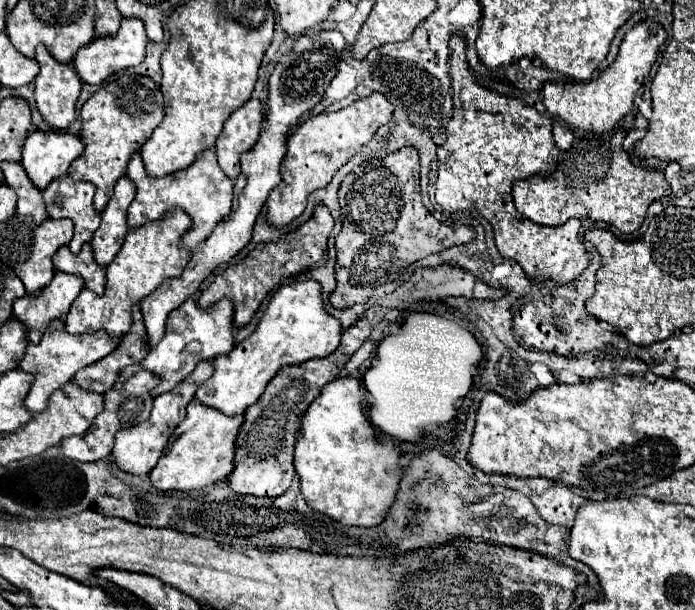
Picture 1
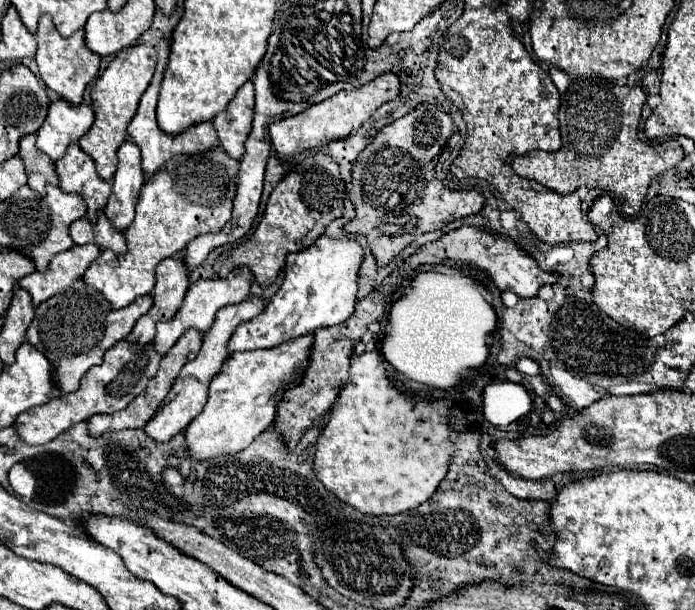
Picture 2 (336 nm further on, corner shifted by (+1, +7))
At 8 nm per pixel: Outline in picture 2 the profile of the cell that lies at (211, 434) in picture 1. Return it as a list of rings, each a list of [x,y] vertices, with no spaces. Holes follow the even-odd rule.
[[[298,337],[296,341],[288,341],[288,345],[278,345],[276,349],[232,353],[220,373],[216,373],[210,381],[208,401],[202,413],[184,429],[186,453],[194,461],[204,461],[246,449],[274,423],[276,403],[282,399],[284,391],[300,383],[312,341],[314,337]]]

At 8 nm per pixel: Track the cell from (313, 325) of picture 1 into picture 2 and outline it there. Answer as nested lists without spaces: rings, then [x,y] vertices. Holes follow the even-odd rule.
[[[318,237],[316,243],[304,251],[290,253],[286,257],[286,267],[284,267],[284,283],[280,285],[278,293],[268,301],[266,309],[250,319],[248,323],[242,323],[234,335],[228,341],[228,351],[250,351],[250,349],[270,349],[278,347],[290,339],[310,335],[318,327],[334,327],[344,323],[352,313],[356,305],[356,291],[358,291],[358,267],[362,263],[362,247],[358,245],[356,239],[330,239],[330,237]]]

